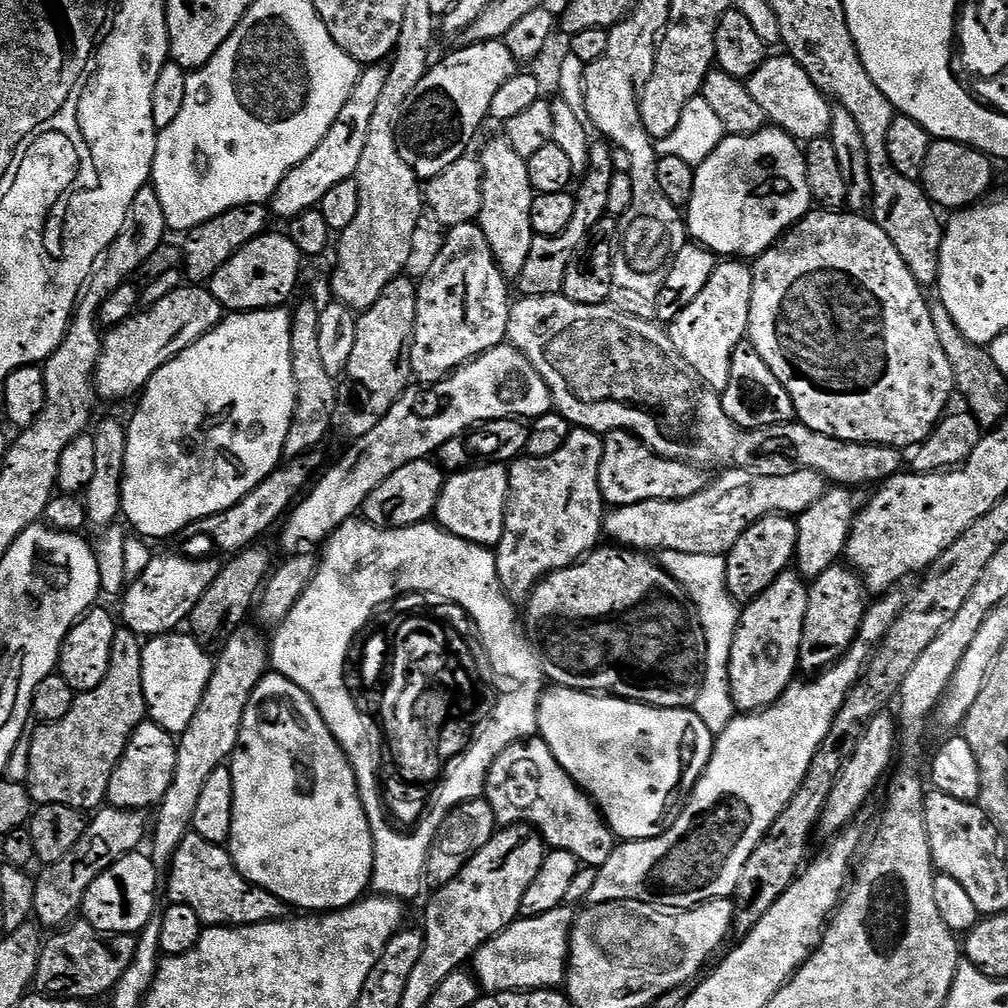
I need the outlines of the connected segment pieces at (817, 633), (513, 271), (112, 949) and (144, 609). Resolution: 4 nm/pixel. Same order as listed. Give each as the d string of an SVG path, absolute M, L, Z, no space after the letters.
M843 563L835 564L816 580L811 581L806 602L806 618L802 630L799 671L819 674L833 667L856 643L866 611L866 589L859 572Z
M503 138L490 141L485 146L484 153L479 153L478 159L484 171L478 223L486 234L486 242L490 242L490 250L494 254L496 265L502 270L504 279L516 282L522 274L522 266L526 266L530 246L536 237L530 222L530 206L534 193L530 186L528 162L514 154L514 146L510 146L510 142Z
M72 922L63 930L47 937L40 950L36 967L34 988L37 993L57 1000L82 1000L91 1002L95 996L111 993L118 978L126 974L126 966L134 962L136 936L132 934L109 934L98 931L87 922Z
M153 555L150 566L146 566L146 570L142 570L142 575L137 580L131 581L124 592L124 601L120 604L120 612L118 611L123 627L141 638L175 633L181 627L179 624L183 625L187 621L194 606L198 606L198 598L202 598L202 594L206 594L210 582L214 582L214 578L218 578L221 567L221 561L216 560L195 560L192 556Z

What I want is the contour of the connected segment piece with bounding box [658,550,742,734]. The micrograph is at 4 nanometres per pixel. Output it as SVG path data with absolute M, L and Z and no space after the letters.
M663 550L659 553L658 563L687 590L688 599L691 600L692 606L700 618L700 625L704 627L706 666L704 667L702 690L698 690L694 711L698 714L698 718L702 718L702 722L706 722L706 730L718 734L722 730L726 730L726 726L730 726L730 722L735 720L738 715L738 709L730 688L730 650L734 647L734 634L740 625L742 608L726 586L727 559L724 556L715 556L714 554L682 554L678 550Z

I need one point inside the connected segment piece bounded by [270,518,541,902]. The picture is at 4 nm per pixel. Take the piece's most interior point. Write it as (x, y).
(362, 564)

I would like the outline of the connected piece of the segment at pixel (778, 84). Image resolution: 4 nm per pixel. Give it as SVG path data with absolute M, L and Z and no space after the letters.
M769 55L764 64L758 66L756 73L748 77L746 83L754 102L766 110L769 121L788 133L793 140L807 142L828 135L833 105L829 97L812 81L810 74L806 74L806 70L802 70L802 66L792 56Z

